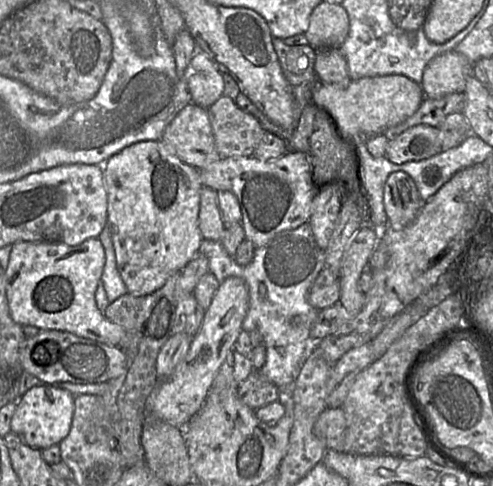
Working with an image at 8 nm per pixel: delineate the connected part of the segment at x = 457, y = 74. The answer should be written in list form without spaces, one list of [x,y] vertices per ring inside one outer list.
[[[452,50],[434,57],[426,66],[421,82],[426,98],[440,99],[448,94],[463,93],[473,65]]]

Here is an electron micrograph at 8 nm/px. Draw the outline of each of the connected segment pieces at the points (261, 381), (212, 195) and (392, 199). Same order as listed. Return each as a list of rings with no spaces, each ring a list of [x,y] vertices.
[[[252,372],[238,386],[238,396],[243,404],[256,411],[279,399],[279,389],[260,374]]]
[[[209,187],[200,190],[198,225],[204,240],[220,241],[225,230],[217,192]]]
[[[402,171],[389,175],[384,185],[383,196],[389,225],[394,230],[408,226],[423,205],[414,180]]]

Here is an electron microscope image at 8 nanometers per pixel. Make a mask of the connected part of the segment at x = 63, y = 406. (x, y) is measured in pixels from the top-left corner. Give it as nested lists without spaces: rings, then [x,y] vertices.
[[[51,385],[33,386],[18,399],[10,423],[11,431],[22,442],[39,450],[59,444],[70,431],[74,400],[75,395],[66,389]]]

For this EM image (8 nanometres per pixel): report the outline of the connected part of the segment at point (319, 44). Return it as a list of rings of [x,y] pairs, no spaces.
[[[322,1],[310,16],[305,36],[315,49],[340,48],[349,29],[348,14],[342,4]]]

